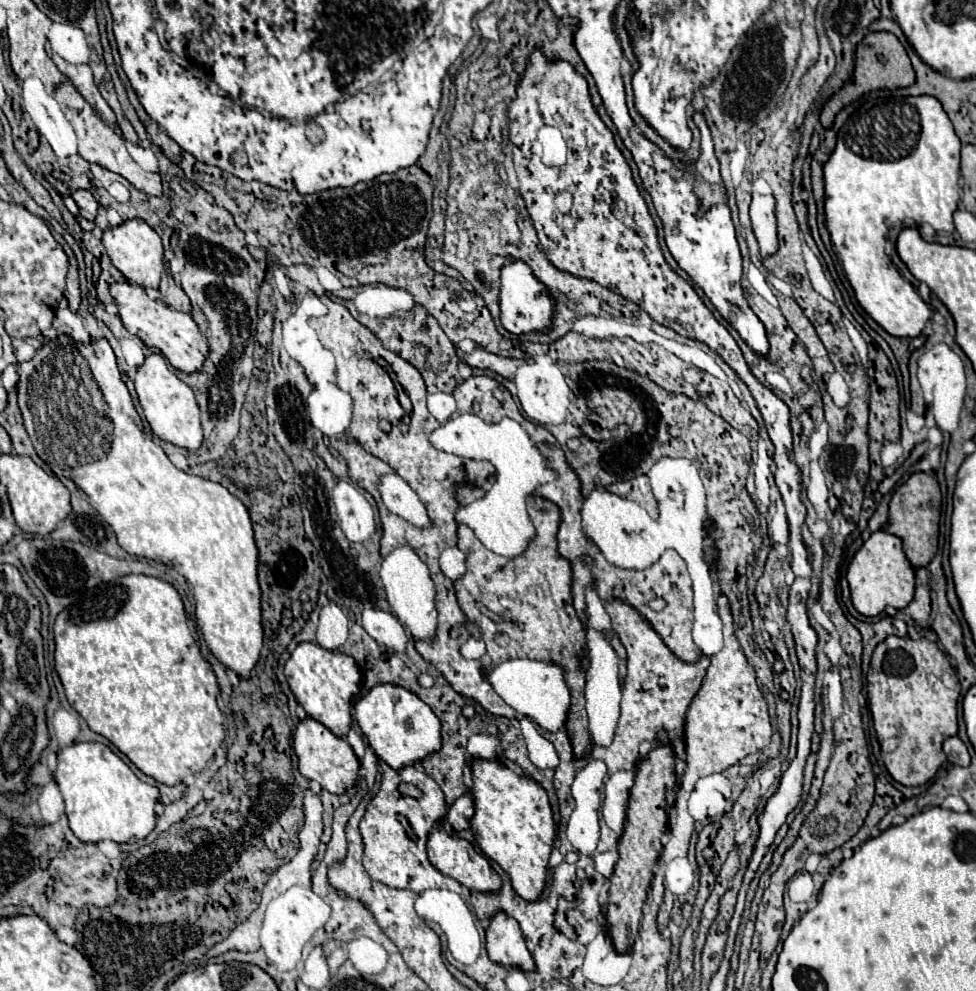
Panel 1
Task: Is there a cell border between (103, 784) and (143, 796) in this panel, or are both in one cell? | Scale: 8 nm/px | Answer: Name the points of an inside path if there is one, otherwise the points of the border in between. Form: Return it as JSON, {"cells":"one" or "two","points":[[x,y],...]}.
{"cells":"one","points":[[124,793]]}

